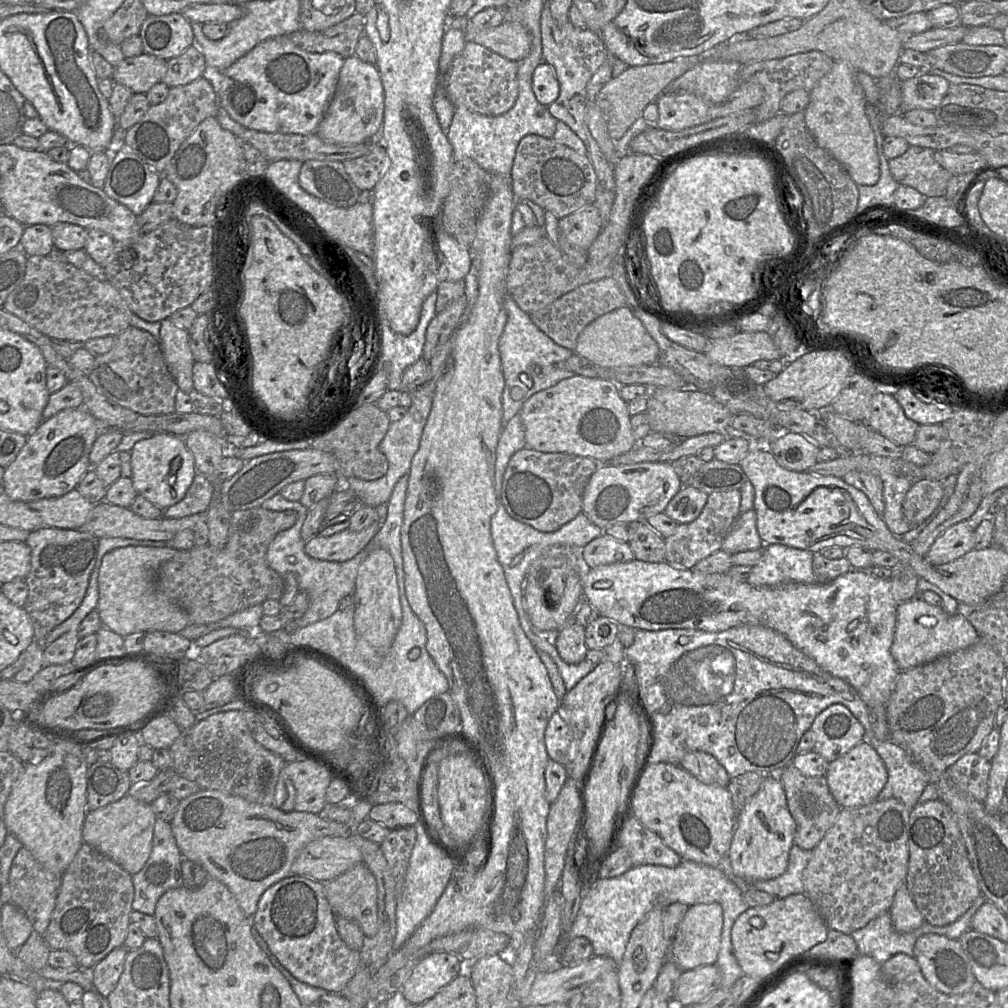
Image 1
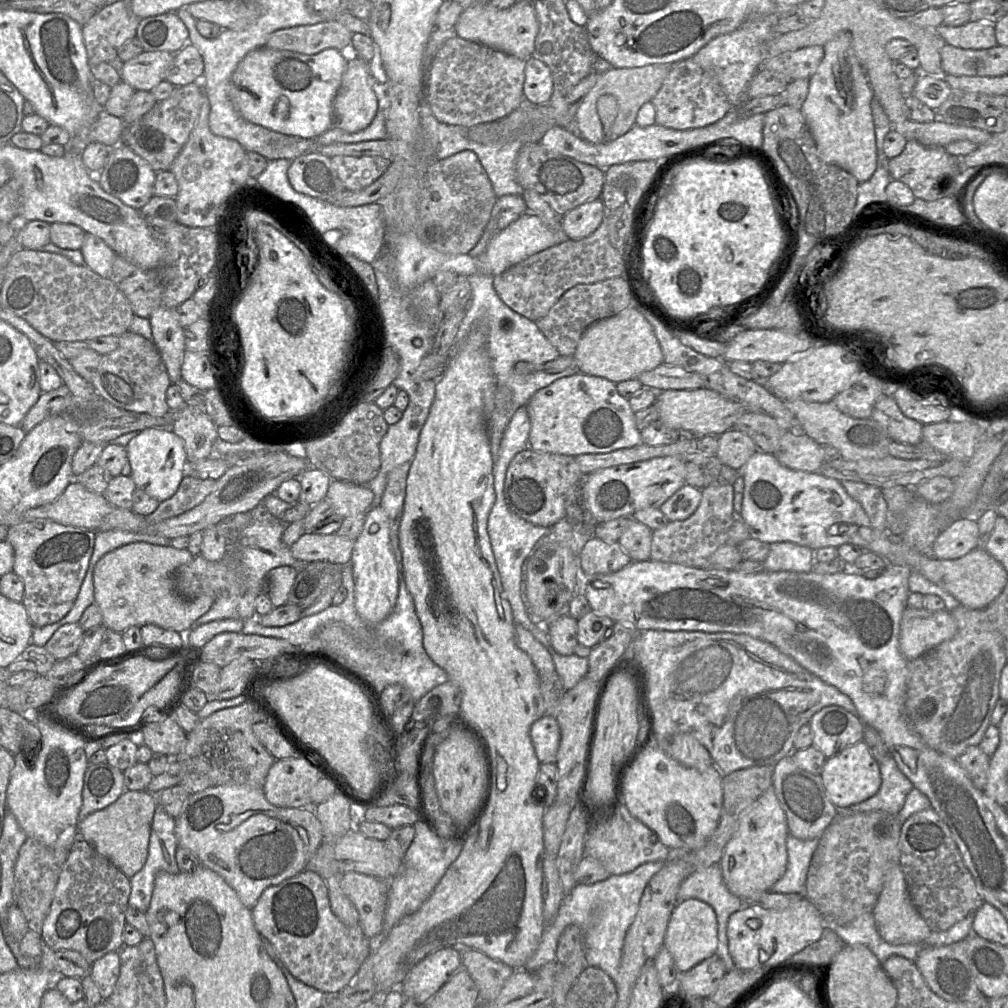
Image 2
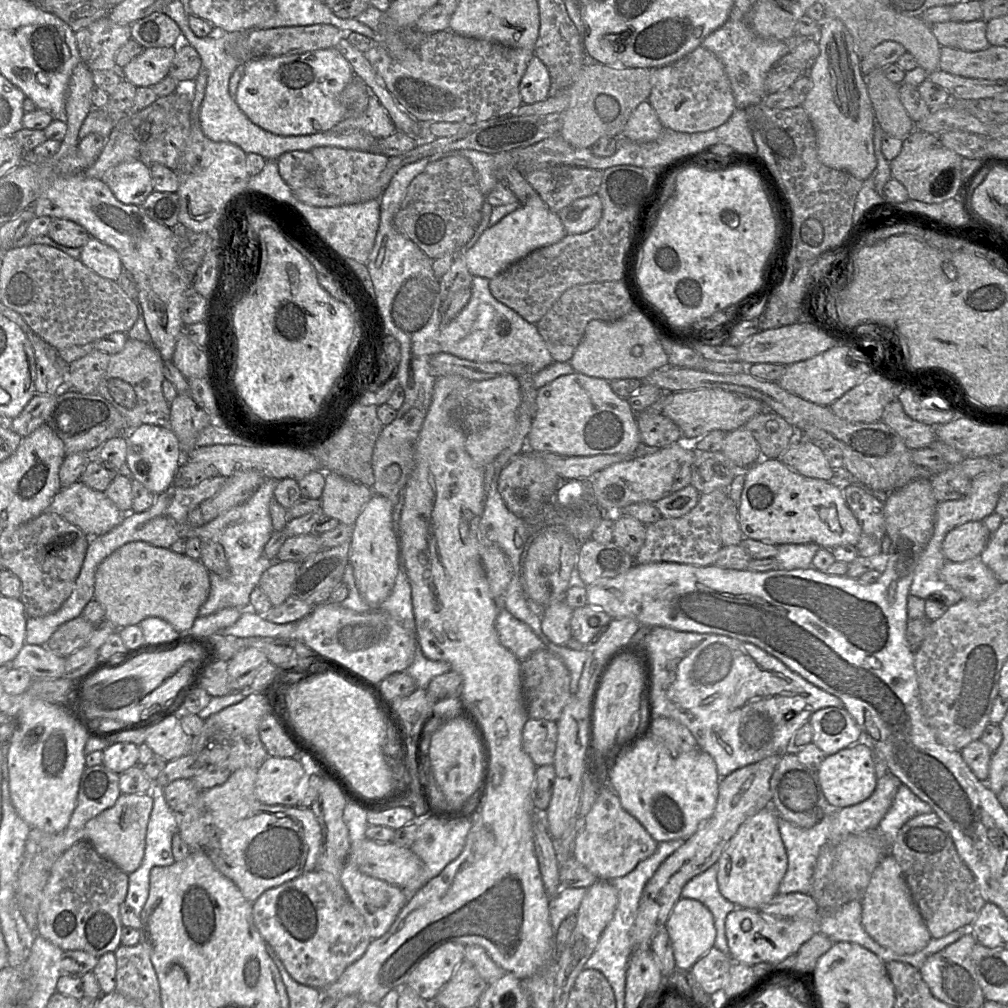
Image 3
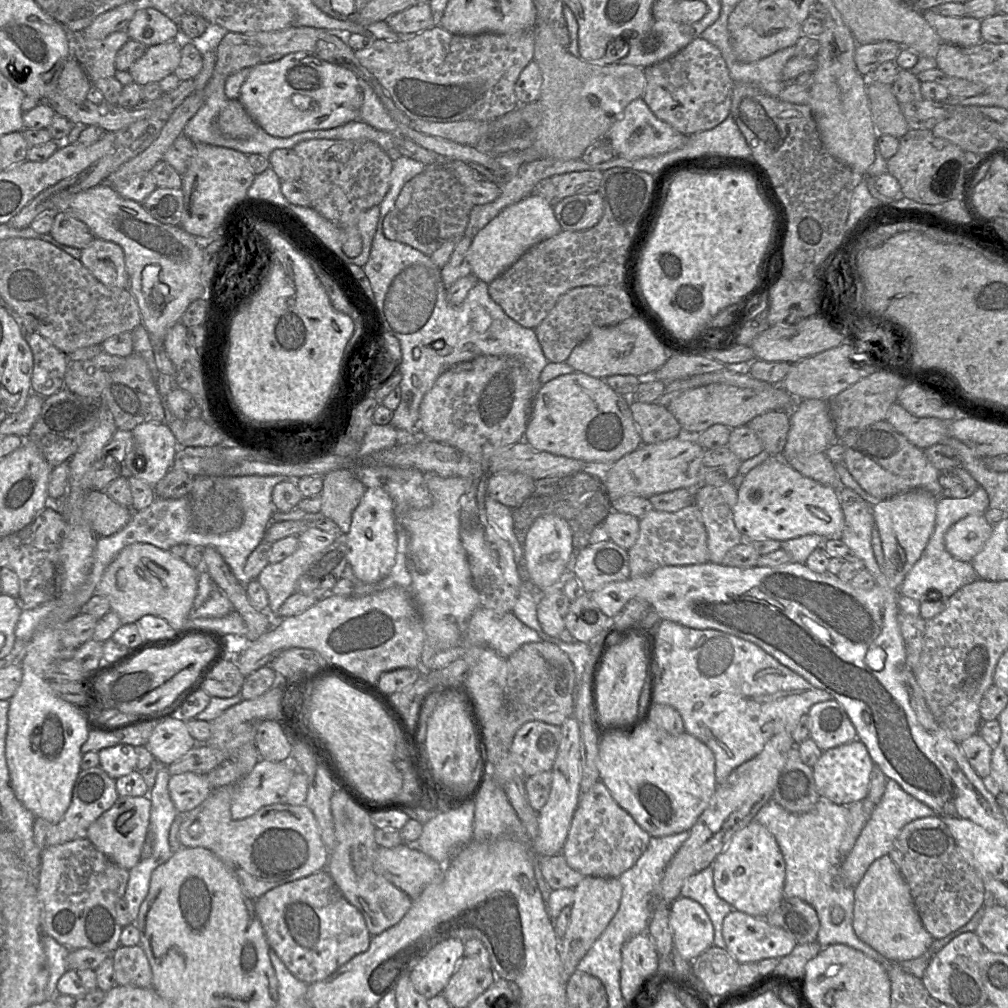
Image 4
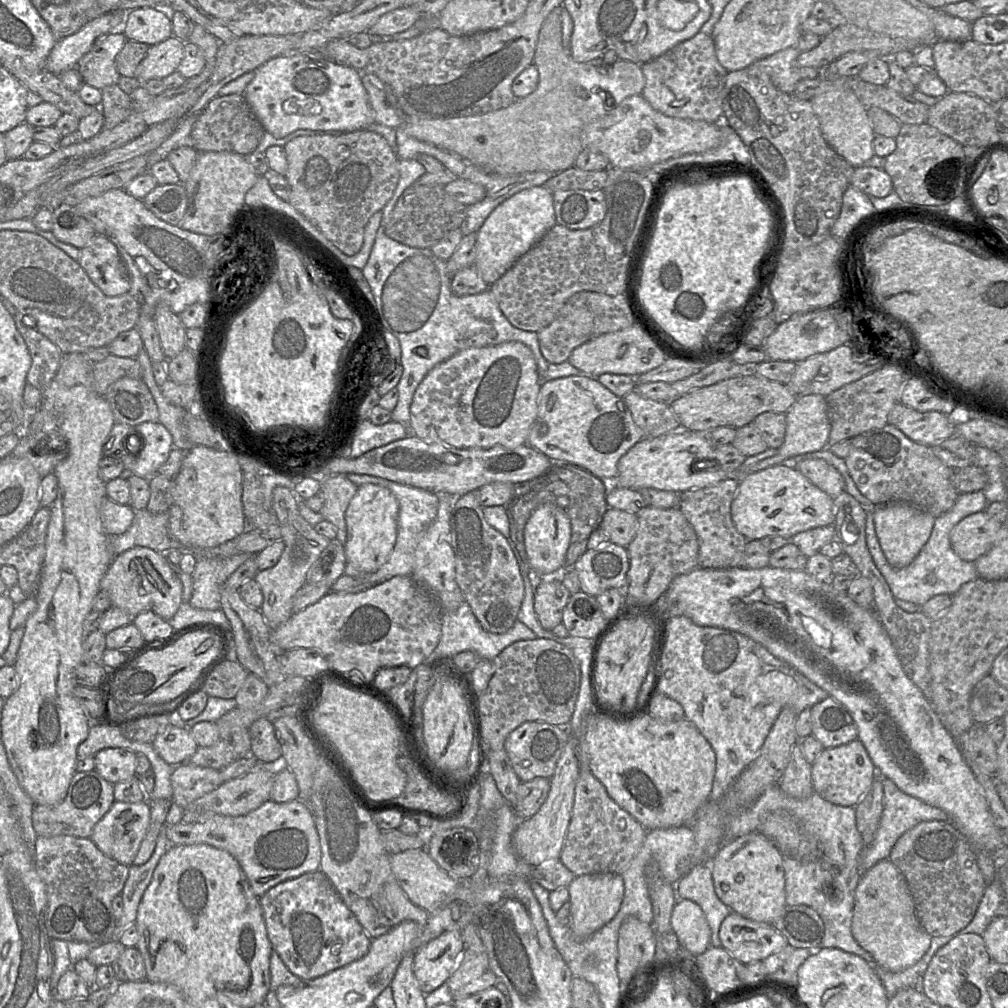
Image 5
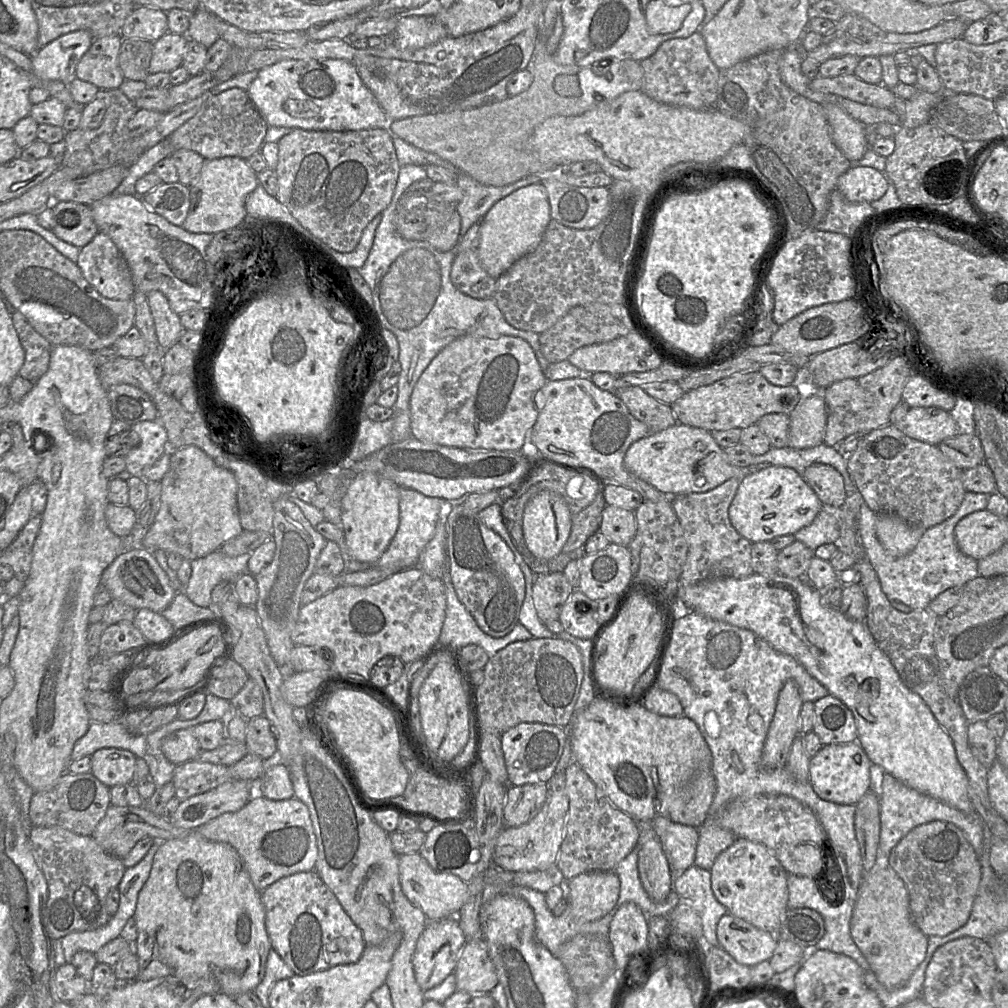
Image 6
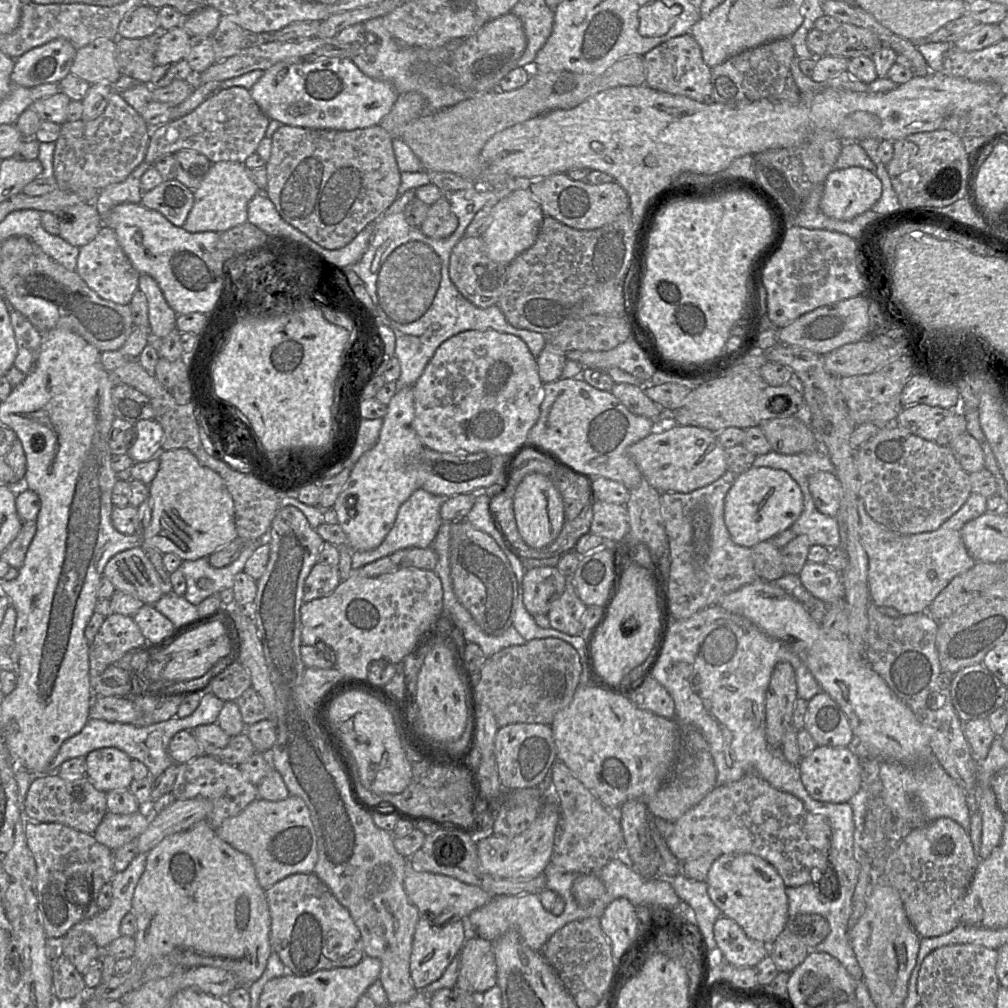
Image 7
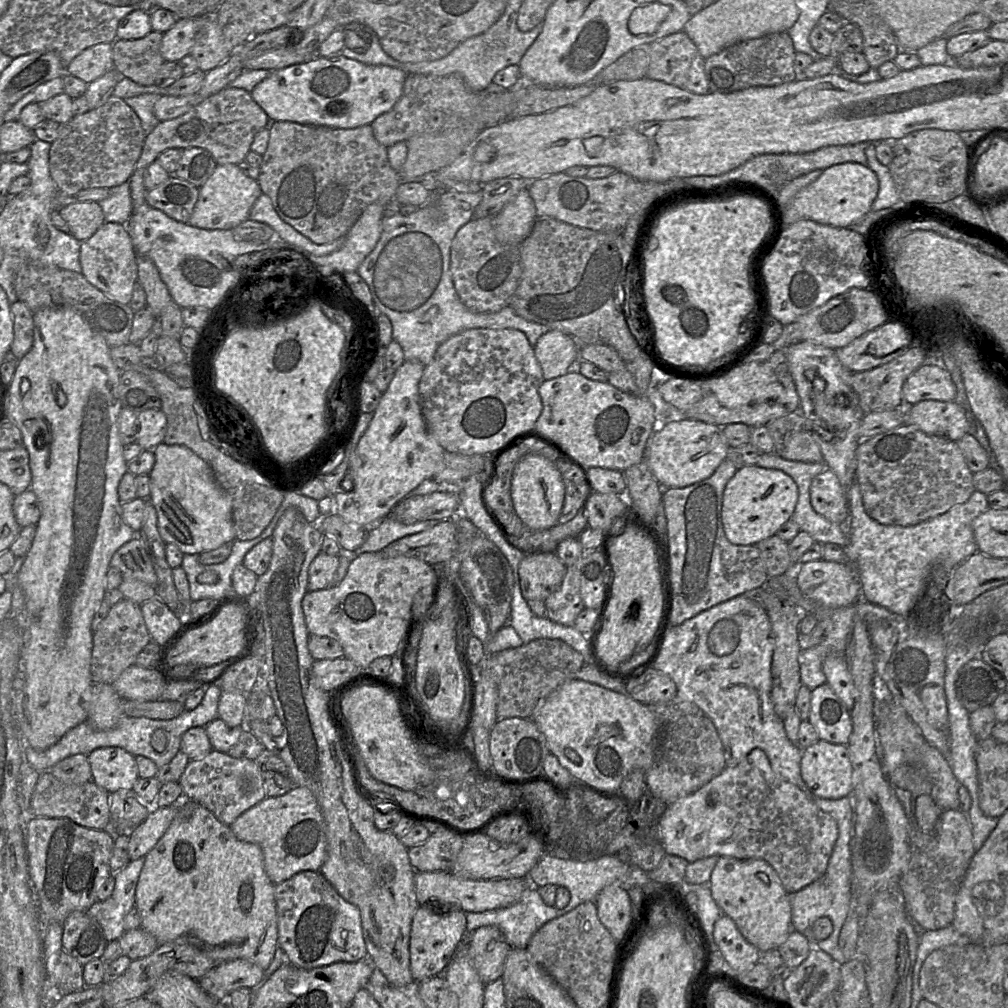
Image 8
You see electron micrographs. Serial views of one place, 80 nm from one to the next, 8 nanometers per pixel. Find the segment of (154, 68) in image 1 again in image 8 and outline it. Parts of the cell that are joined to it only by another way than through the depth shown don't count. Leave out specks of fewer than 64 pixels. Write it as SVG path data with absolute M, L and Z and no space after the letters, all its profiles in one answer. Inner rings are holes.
M180 18L165 33L163 33L160 53L165 61L178 62L190 54L197 33L194 18Z

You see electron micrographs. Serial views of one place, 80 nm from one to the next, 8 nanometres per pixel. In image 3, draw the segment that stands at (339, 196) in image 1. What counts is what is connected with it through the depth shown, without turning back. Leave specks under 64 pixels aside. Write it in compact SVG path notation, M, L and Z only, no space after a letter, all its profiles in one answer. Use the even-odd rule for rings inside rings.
M288 151L277 159L279 174L292 190L322 188L322 170L310 151Z

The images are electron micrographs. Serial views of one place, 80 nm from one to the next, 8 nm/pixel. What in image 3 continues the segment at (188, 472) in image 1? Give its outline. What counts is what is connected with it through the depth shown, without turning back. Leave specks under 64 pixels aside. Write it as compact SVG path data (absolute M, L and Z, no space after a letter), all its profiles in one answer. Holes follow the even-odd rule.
M142 424L127 440L125 463L134 479L154 494L167 490L174 482L174 476L183 462L183 451L176 434L168 425Z

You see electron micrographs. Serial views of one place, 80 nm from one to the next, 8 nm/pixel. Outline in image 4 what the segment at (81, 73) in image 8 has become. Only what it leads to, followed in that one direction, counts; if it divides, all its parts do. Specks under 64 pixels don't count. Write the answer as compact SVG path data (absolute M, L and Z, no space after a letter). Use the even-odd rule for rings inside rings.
M126 30L113 32L99 40L89 39L82 32L72 33L72 57L79 61L91 82L114 77L116 55L129 39Z

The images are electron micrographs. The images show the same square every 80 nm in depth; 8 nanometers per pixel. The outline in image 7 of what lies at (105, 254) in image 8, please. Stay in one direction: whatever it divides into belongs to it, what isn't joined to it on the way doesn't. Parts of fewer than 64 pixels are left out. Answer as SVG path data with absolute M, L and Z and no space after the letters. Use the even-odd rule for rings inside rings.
M106 225L100 228L92 241L80 247L76 271L101 298L117 304L129 304L139 289L140 273L122 248L115 231Z

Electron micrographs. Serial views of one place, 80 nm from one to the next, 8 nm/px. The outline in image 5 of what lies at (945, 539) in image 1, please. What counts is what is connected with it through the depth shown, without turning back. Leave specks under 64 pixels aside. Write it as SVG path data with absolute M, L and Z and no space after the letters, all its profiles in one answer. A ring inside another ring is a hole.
M985 511L963 518L950 533L953 551L962 560L974 562L991 548L1003 524Z

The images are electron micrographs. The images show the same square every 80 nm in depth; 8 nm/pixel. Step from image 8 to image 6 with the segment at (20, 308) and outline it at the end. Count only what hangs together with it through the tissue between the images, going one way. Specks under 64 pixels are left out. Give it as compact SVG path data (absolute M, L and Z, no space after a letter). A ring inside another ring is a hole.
M14 310L11 317L25 351L25 360L19 375L36 383L48 370L52 344L39 334L18 310Z

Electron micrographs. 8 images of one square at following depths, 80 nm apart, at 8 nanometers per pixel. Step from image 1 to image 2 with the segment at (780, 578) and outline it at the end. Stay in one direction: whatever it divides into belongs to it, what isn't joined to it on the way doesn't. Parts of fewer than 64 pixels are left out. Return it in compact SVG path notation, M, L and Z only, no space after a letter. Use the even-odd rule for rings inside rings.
M791 542L771 543L769 554L763 561L764 571L813 571L814 553L809 547Z

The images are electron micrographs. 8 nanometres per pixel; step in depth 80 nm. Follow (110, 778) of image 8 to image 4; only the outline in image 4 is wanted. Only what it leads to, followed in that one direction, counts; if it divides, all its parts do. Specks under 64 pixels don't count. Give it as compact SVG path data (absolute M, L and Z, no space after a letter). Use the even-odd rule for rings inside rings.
M119 743L100 750L98 755L99 767L114 780L136 770L137 754L135 747L131 745Z

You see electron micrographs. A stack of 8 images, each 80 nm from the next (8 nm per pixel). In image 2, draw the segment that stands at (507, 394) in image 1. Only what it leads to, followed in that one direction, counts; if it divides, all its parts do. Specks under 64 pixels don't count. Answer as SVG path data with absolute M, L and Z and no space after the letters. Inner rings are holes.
M474 273L468 276L472 297L456 335L456 347L463 343L475 322L486 323L489 328L487 350L492 361L497 384L498 386L508 387L512 391L512 407L506 413L503 409L497 412L494 410L493 406L491 421L487 429L491 445L491 454L495 465L498 460L503 434L517 409L527 405L530 398L540 389L549 386L558 379L572 376L579 371L577 368L567 368L555 374L550 374L545 371L534 371L526 375L518 375L515 373L514 367L518 362L543 365L557 359L560 354L555 346L553 346L539 330L535 323L536 321L531 321L513 311L499 298L493 287L493 277L494 276L485 273Z

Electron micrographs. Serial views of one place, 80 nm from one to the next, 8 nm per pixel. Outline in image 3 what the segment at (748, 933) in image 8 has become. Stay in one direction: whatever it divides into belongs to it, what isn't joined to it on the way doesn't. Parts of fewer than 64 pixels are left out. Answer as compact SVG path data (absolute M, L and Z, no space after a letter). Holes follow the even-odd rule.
M772 806L753 814L740 825L717 861L719 891L737 908L759 910L778 893L787 870L787 855L779 833L778 818Z

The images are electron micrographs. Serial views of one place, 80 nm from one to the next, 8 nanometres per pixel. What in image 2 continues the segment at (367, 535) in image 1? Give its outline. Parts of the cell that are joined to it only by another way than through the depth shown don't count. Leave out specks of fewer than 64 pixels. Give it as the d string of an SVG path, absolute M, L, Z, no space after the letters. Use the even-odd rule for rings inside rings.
M305 532L290 547L292 555L299 561L329 561L335 564L349 564L355 540L334 534Z

